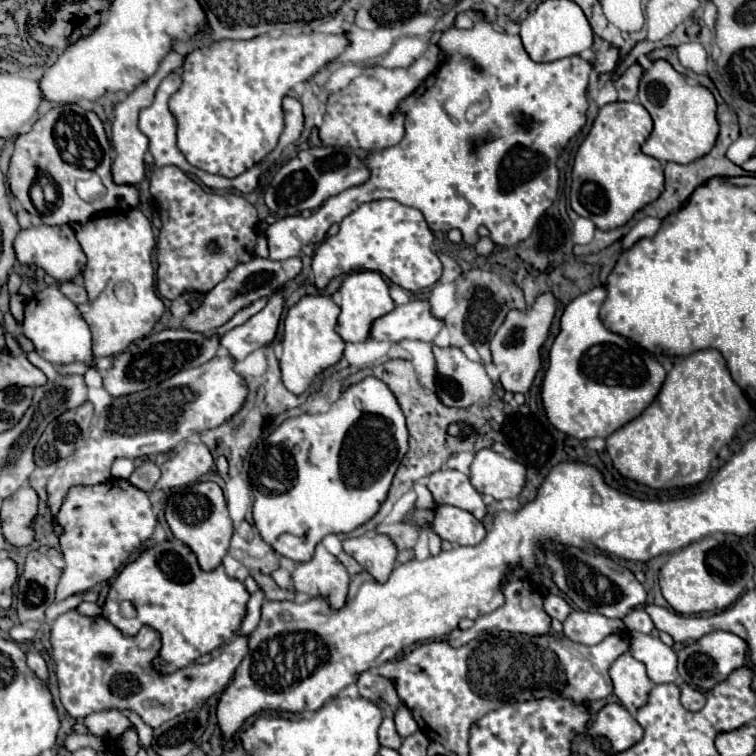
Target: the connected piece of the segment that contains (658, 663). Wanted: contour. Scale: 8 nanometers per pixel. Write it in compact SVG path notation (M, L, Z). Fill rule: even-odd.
M630 632L632 636L632 656L646 664L648 678L654 684L664 682L678 682L676 672L676 652L674 648L666 646L660 638L642 632Z

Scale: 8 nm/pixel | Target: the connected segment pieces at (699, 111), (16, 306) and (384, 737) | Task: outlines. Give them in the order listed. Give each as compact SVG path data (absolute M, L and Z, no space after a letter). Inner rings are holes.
M656 60L640 78L638 100L654 120L654 130L642 144L642 152L660 162L688 164L708 154L718 136L716 102L704 86L690 86L666 60Z
M22 294L10 296L10 312L12 312L14 320L18 322L18 326L22 324L22 318L24 318L24 302L26 302L26 296L22 296Z
M384 718L382 720L382 726L378 730L378 740L382 746L388 746L388 748L394 748L398 750L400 744L402 744L402 738L398 736L396 728L394 728L394 720L392 718Z

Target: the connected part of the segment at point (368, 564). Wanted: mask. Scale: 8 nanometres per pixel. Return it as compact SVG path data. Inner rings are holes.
M364 534L358 538L346 538L344 550L378 582L386 582L396 564L396 546L390 536Z

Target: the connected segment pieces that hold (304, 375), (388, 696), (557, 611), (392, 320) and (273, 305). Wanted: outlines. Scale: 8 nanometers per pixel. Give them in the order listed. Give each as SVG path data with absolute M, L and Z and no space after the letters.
M322 294L302 296L288 310L284 320L284 352L280 358L280 370L282 382L292 394L302 394L312 384L316 374L320 374L326 366L332 366L342 358L344 340L334 330L338 314L340 308L334 304L334 300Z
M364 672L358 680L358 690L364 698L376 702L376 700L386 700L390 706L398 706L400 698L392 686L392 682L388 678L382 678L374 672Z
M550 594L550 596L546 596L546 600L544 600L544 610L546 610L546 614L548 614L550 618L556 618L556 620L564 622L564 620L568 618L568 614L572 612L572 606L570 606L562 596Z
M410 300L372 322L372 340L424 340L432 342L444 324L430 314L426 300Z
M276 292L268 300L264 310L260 310L256 316L252 316L242 326L236 326L230 332L226 332L220 338L220 346L224 346L236 362L244 360L248 354L252 354L254 350L274 340L282 308L284 308L284 296Z

